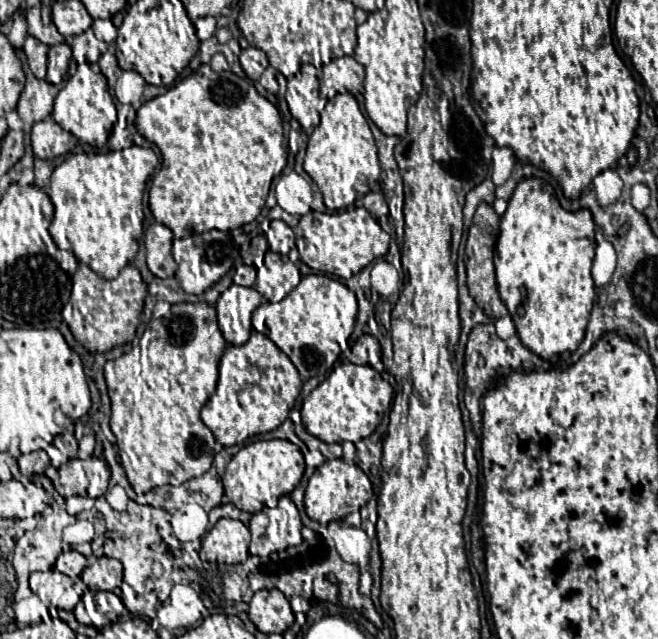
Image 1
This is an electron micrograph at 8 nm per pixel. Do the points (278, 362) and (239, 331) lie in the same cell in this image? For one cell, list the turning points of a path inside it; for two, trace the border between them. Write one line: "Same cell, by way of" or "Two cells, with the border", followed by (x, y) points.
Two cells, with the border (227, 344), (237, 346), (243, 345), (250, 338), (251, 332), (253, 330)

